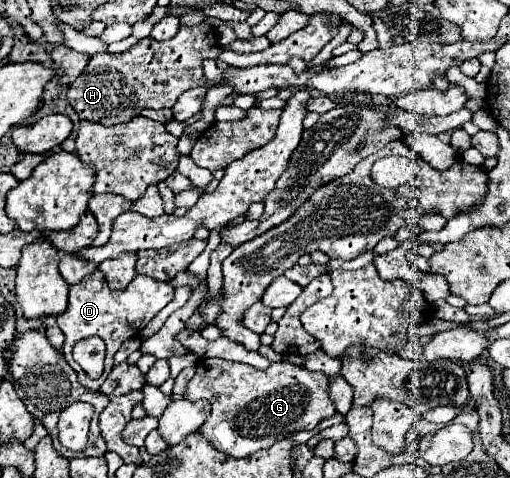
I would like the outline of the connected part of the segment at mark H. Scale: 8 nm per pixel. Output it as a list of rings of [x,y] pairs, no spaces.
[[[207,23],[193,25],[193,27],[181,27],[179,33],[169,41],[155,41],[151,37],[141,39],[135,47],[131,47],[127,53],[113,55],[113,53],[95,53],[83,73],[69,85],[67,101],[77,111],[79,119],[95,121],[101,125],[117,125],[127,123],[141,115],[143,109],[161,109],[161,107],[173,107],[177,97],[192,87],[205,85],[203,67],[201,63],[205,59],[217,59],[223,47],[219,47],[215,29]]]

